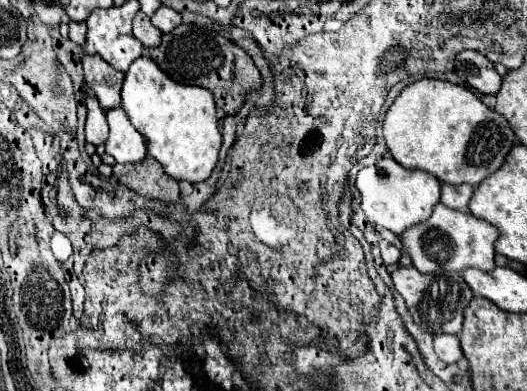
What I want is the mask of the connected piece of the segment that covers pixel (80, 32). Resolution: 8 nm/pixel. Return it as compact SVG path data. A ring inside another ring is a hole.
M70 23L70 39L82 45L86 39L86 23Z

